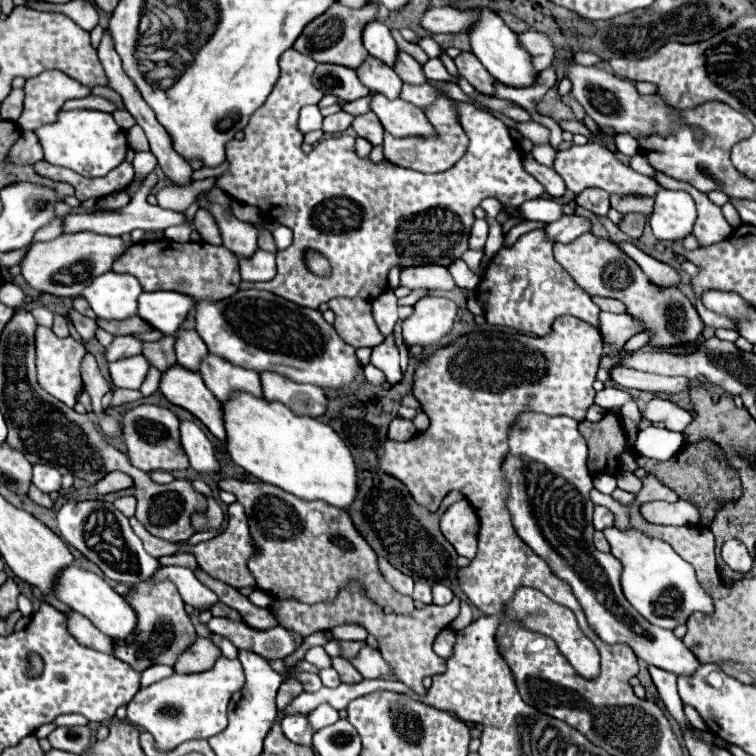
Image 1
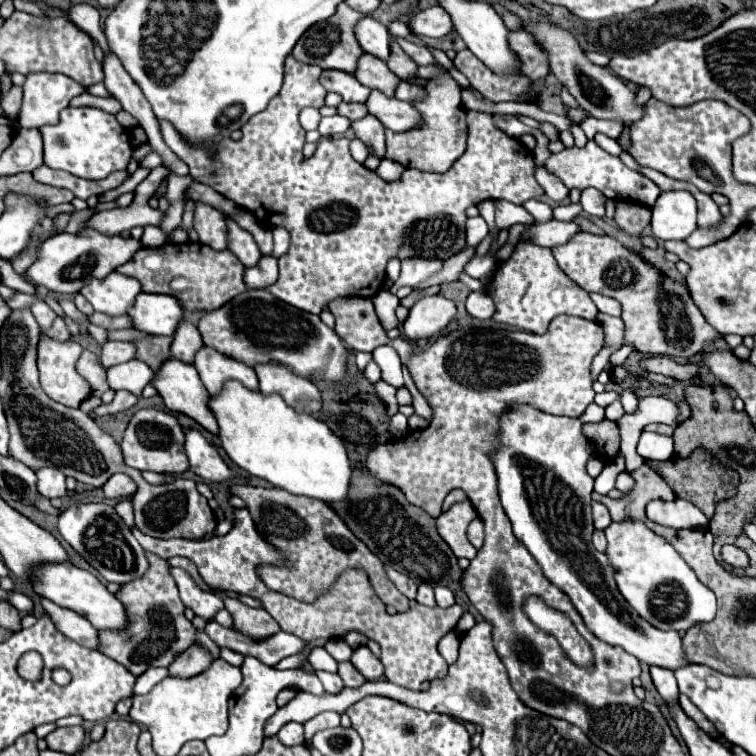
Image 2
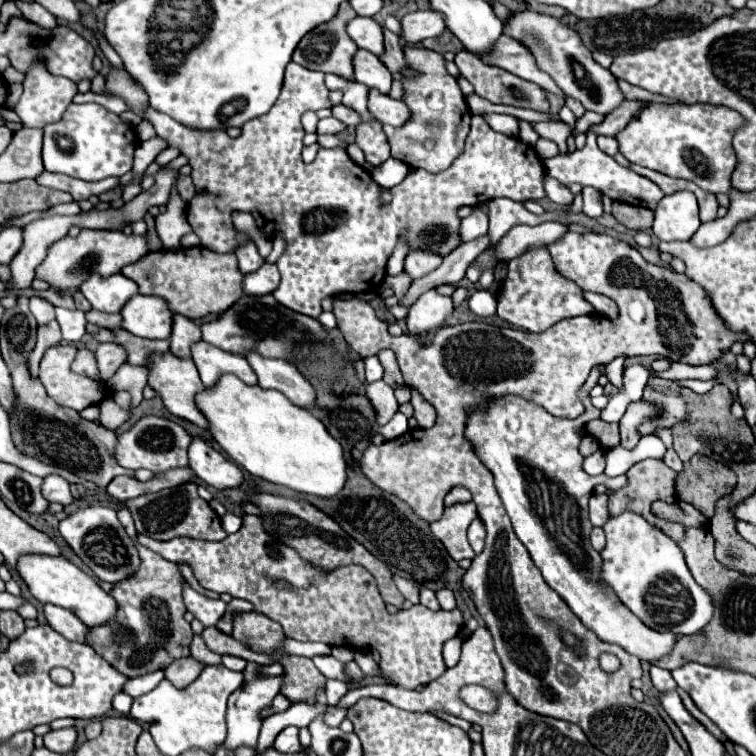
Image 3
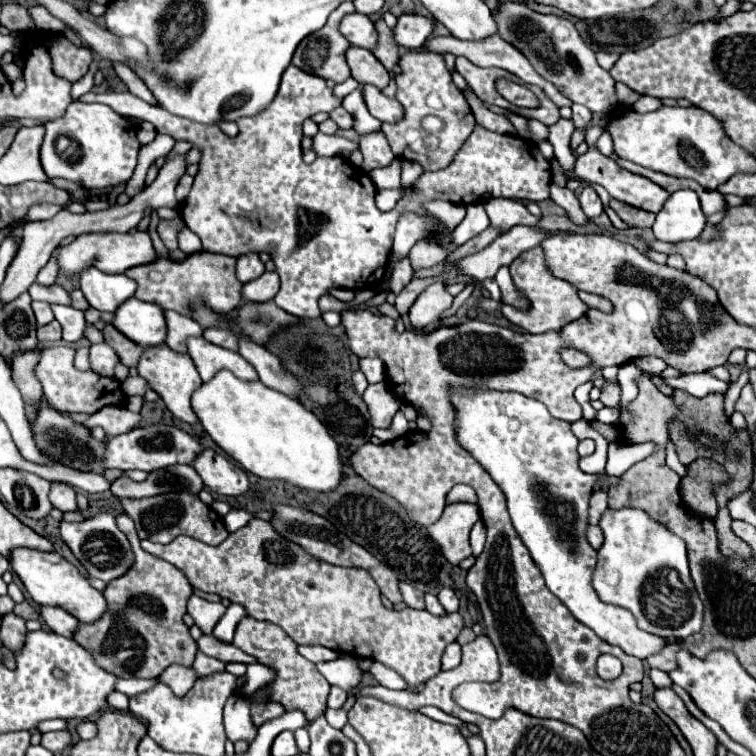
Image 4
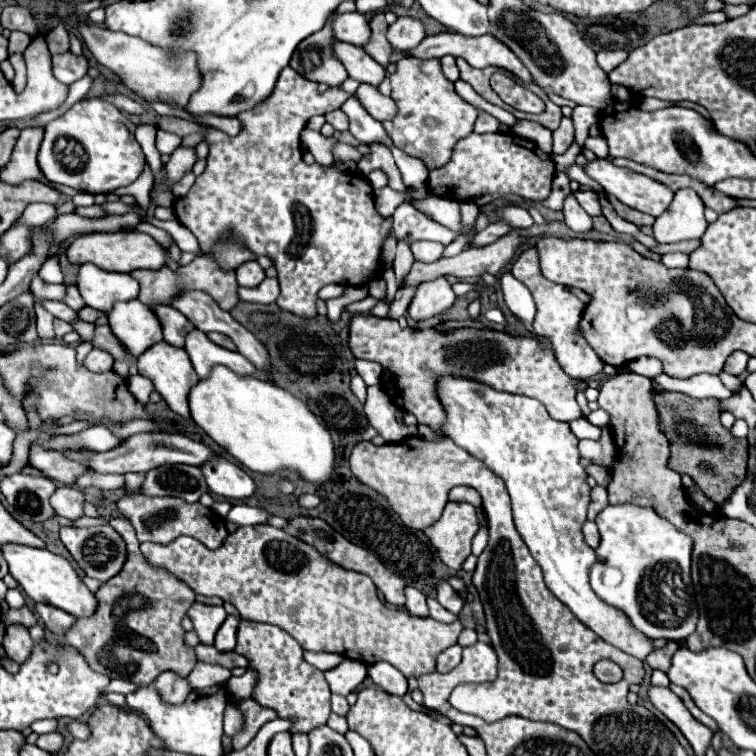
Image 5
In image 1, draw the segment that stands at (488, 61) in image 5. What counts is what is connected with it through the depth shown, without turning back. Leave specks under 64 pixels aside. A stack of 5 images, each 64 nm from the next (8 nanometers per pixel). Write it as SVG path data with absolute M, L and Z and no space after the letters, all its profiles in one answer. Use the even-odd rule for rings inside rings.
M526 30L518 36L520 36L520 44L524 44L524 48L528 48L528 54L532 56L532 66L536 68L536 72L542 72L548 66L552 66L556 48L554 48L552 40L546 34Z

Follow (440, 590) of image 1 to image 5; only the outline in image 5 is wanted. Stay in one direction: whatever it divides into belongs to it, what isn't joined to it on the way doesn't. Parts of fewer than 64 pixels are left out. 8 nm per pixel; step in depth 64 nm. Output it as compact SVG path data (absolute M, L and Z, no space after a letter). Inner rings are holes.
M440 580L440 582L436 584L436 600L438 600L446 610L450 610L452 614L458 614L458 612L462 610L462 606L464 606L464 600L458 596L458 592L456 592L448 582L444 582L444 580Z

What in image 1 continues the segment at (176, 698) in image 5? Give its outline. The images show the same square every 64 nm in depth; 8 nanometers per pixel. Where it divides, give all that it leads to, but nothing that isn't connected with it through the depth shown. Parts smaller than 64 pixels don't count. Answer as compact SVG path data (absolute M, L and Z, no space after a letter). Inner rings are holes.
M198 638L192 644L192 648L188 648L188 652L180 654L180 660L176 660L176 664L174 664L174 672L196 674L196 672L210 670L218 656L222 656L222 654L220 654L218 646L214 646L210 642L210 638Z

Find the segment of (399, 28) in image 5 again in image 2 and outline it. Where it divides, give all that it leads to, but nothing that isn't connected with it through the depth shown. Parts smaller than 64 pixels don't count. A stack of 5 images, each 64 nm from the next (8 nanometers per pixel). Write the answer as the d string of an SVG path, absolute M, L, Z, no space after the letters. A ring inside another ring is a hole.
M432 6L432 8L416 12L408 20L408 28L416 36L440 38L440 36L446 36L448 32L452 32L452 20L446 10L442 10L440 6Z

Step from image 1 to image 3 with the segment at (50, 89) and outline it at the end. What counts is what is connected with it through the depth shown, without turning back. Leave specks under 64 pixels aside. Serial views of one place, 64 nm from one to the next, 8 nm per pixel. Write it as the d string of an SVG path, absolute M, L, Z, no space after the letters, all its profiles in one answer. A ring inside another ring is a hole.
M37 64L32 66L25 74L23 81L23 95L14 104L14 112L24 122L28 128L44 128L50 122L56 122L62 118L64 110L76 96L76 84L64 76L54 76L44 65Z

